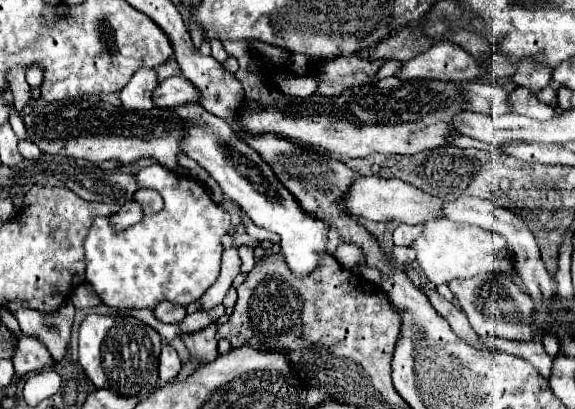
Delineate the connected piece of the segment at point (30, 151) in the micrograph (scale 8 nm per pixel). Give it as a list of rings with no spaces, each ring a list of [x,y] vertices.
[[[20,140],[20,144],[18,144],[18,152],[22,154],[22,158],[26,158],[26,160],[36,160],[36,158],[40,158],[40,148],[34,144],[34,142],[30,142],[30,140]]]

